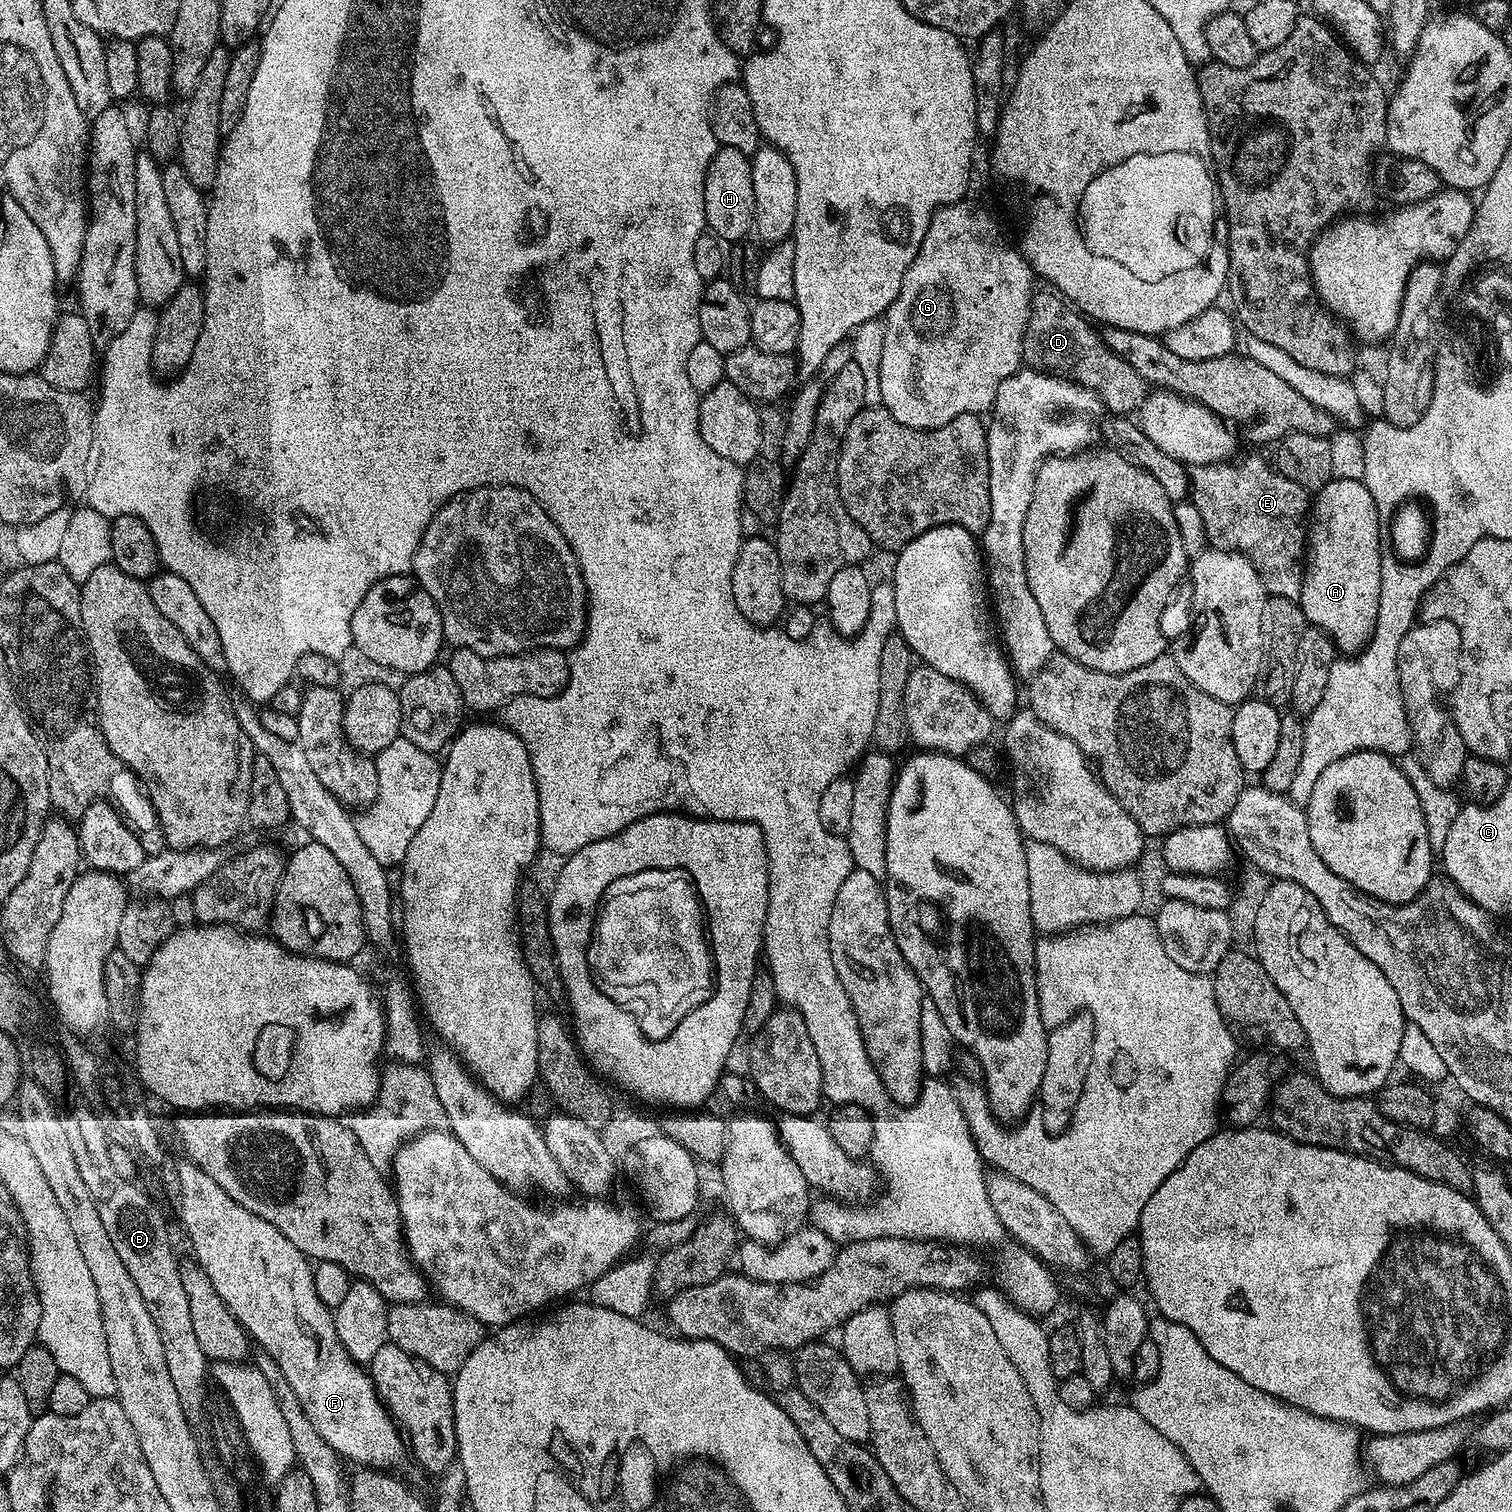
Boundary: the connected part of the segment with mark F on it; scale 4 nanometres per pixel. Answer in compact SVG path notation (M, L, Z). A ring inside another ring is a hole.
M181 1158L177 1159L175 1163L176 1180L174 1188L176 1192L177 1190L180 1191L180 1220L184 1223L184 1232L188 1235L189 1242L192 1243L191 1255L202 1266L202 1270L206 1270L206 1278L210 1278L210 1282L214 1282L214 1290L218 1290L222 1302L226 1302L226 1306L234 1314L234 1318L248 1333L249 1337L259 1347L264 1348L265 1352L270 1354L270 1358L274 1358L274 1362L278 1362L282 1374L286 1374L291 1388L294 1389L294 1394L298 1394L298 1402L302 1402L302 1410L306 1410L306 1418L310 1418L314 1430L318 1430L318 1434L322 1434L322 1438L326 1438L326 1442L336 1451L337 1456L345 1461L353 1460L354 1463L360 1464L356 1466L363 1466L368 1470L396 1470L392 1468L398 1467L403 1462L404 1456L406 1460L405 1437L396 1421L393 1420L392 1413L388 1411L384 1401L376 1392L371 1375L361 1365L357 1364L352 1359L352 1355L342 1346L342 1342L338 1338L333 1313L322 1302L322 1298L318 1298L318 1290L314 1290L313 1265L308 1257L304 1256L302 1250L298 1250L298 1246L294 1246L294 1242L290 1242L290 1238L283 1236L273 1224L258 1218L258 1214L250 1214L250 1210L238 1206L238 1202L234 1202L234 1198L230 1198L230 1194L226 1194L226 1190L222 1190L222 1186L218 1186L218 1182L214 1182L214 1178L210 1178L210 1174L206 1174L206 1170L202 1170L193 1160Z

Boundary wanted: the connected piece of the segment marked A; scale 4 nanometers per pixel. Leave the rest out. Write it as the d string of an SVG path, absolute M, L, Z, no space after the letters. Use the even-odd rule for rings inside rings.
M1333 479L1326 486L1322 486L1315 493L1310 504L1310 527L1306 532L1306 563L1304 565L1304 585L1302 594L1298 601L1300 608L1304 611L1304 619L1311 627L1319 628L1332 639L1337 649L1344 654L1359 654L1364 647L1372 641L1372 635L1378 622L1378 598L1382 590L1382 566L1380 565L1380 538L1378 506L1374 506L1374 498L1370 498L1370 490L1366 490L1363 480L1348 481Z

